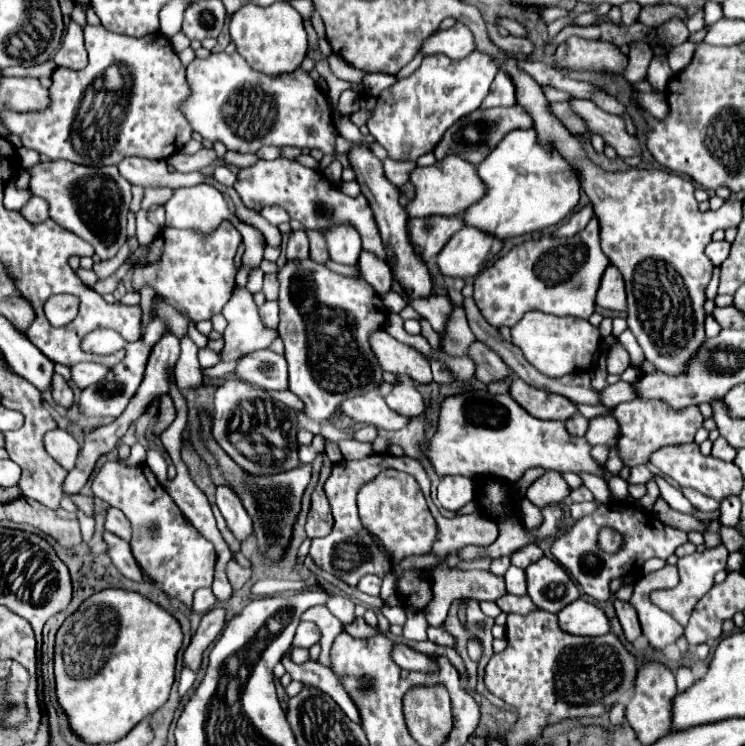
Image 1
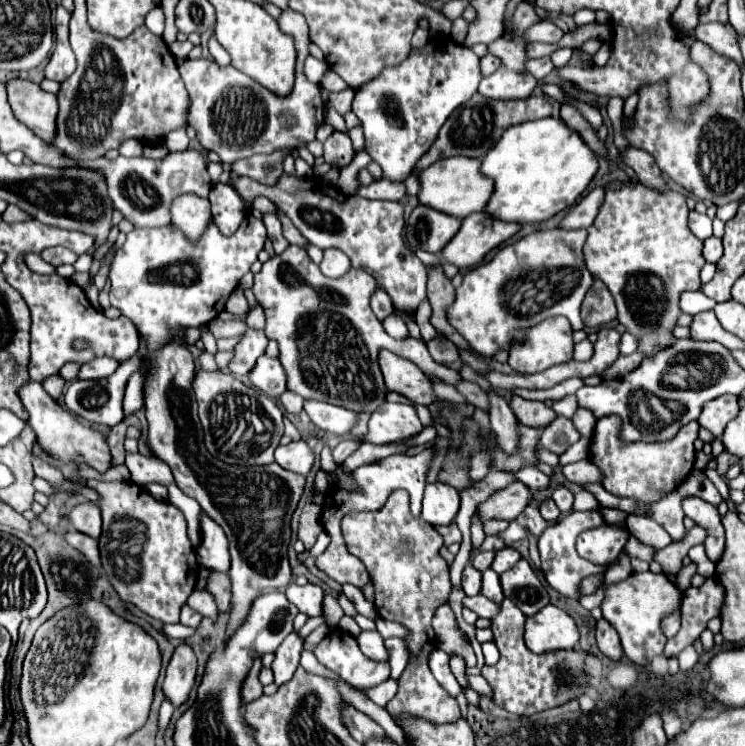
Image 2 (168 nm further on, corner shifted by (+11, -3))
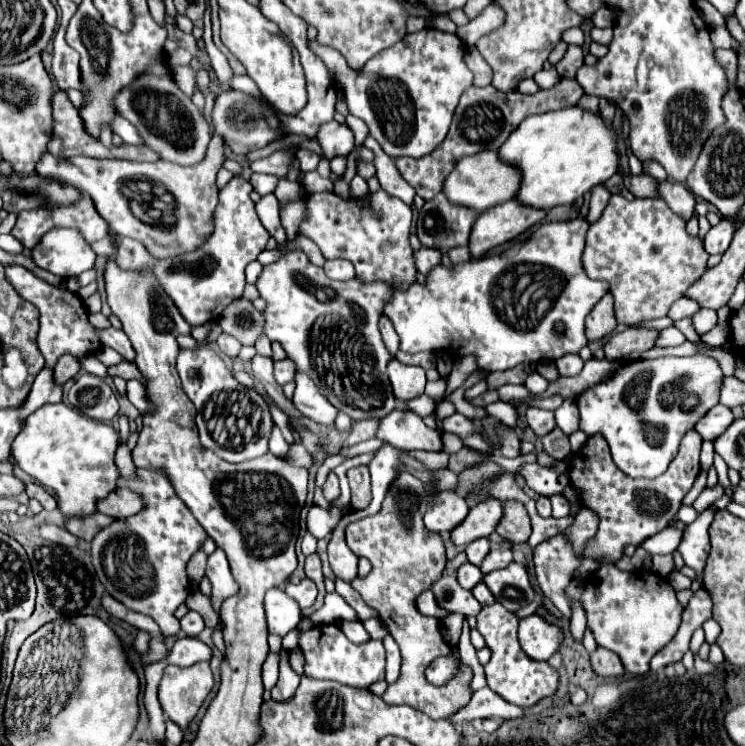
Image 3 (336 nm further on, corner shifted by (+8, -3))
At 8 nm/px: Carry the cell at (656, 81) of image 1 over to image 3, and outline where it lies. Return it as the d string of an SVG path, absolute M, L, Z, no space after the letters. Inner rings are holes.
M648 160L642 162L642 166L645 174L654 177L658 181L664 181L667 179L667 173L665 169L656 161Z

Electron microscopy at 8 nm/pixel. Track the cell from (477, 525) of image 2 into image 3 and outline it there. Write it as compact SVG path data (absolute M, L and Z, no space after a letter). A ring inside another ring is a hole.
M460 553L452 561L448 561L442 579L432 585L432 593L440 607L444 607L452 613L462 613L462 615L470 617L470 615L478 615L482 611L482 605L476 599L472 599L470 591L466 591L458 585L456 570L458 564L466 563L466 561L468 561L466 553Z

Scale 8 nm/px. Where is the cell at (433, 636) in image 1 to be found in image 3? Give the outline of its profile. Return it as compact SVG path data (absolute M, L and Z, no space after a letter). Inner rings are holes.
M482 687L472 693L472 699L466 707L460 709L454 717L450 717L452 723L464 723L474 719L486 719L486 717L502 717L502 719L516 719L522 717L524 711L512 703L506 703L500 695L496 695L492 689Z

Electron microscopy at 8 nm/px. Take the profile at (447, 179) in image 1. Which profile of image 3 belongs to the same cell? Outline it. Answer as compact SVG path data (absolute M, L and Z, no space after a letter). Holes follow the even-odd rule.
M480 151L472 157L464 157L456 163L456 167L452 169L452 173L446 177L446 181L442 185L442 193L448 197L450 203L470 207L470 209L482 213L494 205L514 199L518 185L520 185L520 173L516 169L512 169L510 165L502 163L498 159L496 151Z

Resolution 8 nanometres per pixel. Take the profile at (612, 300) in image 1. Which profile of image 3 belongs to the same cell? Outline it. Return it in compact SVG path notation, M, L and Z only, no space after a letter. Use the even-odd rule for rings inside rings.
M606 293L586 317L586 337L588 337L588 341L602 339L604 335L612 333L614 329L616 329L614 297L612 297L612 293Z

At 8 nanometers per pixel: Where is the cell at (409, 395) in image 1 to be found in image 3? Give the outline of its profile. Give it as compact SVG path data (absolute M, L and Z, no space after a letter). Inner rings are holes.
M394 409L388 415L384 415L378 423L376 439L406 451L410 449L440 451L442 449L442 439L438 431L426 427L422 417L410 409Z

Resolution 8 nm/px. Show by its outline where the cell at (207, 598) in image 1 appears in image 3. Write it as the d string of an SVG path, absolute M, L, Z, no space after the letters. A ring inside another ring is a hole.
M188 611L188 613L180 619L180 625L182 625L182 631L184 631L186 635L190 635L190 637L200 635L200 631L204 629L204 621L202 621L200 613L196 613L196 611Z

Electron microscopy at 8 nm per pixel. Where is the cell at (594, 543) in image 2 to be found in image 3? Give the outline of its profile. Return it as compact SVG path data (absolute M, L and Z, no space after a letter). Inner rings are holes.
M692 429L682 437L680 451L666 469L666 473L648 479L630 477L612 463L612 455L608 455L608 443L602 435L592 435L586 445L572 455L572 463L568 465L570 483L580 491L584 505L594 509L600 517L598 533L586 541L582 555L598 561L598 565L614 565L622 555L626 545L640 545L646 537L664 529L672 517L680 509L682 497L690 491L696 475L700 473L700 445L702 437Z

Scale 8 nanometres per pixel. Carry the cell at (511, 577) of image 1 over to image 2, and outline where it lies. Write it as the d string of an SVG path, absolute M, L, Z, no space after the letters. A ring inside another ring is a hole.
M483 571L483 583L481 583L481 595L485 595L487 599L493 599L493 603L501 603L503 591L499 585L499 575L495 571Z

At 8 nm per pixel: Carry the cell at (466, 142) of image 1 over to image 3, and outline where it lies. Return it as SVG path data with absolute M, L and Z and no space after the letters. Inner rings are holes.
M560 79L558 85L554 85L548 91L538 91L536 95L522 95L518 91L502 93L490 85L470 87L460 97L460 103L456 107L446 139L430 155L424 155L420 159L396 159L396 167L402 173L402 177L416 189L416 193L424 201L428 201L442 191L442 183L458 159L486 151L486 149L496 151L508 139L508 135L520 125L522 119L530 115L540 115L546 111L574 107L582 95L584 95L584 89L578 85L578 81L568 81L568 79Z

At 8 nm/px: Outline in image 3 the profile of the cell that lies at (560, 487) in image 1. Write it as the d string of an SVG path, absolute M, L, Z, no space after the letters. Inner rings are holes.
M488 497L472 505L464 523L452 529L452 541L456 545L468 545L474 539L490 537L490 533L494 533L502 515L504 515L504 507L502 507L502 501L496 497Z

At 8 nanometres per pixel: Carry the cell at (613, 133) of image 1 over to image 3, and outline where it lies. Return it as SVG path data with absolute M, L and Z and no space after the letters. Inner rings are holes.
M658 181L658 193L674 213L684 217L686 221L692 217L692 213L694 213L694 195L682 183Z

